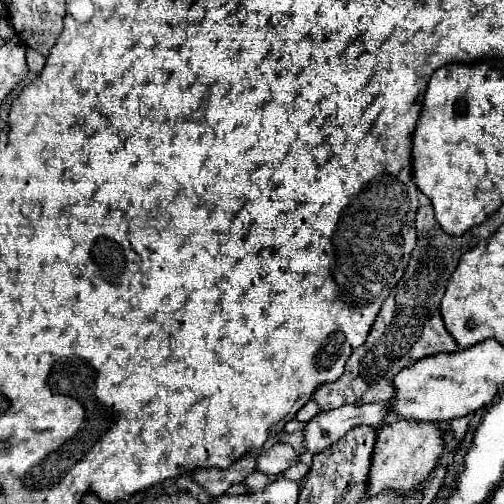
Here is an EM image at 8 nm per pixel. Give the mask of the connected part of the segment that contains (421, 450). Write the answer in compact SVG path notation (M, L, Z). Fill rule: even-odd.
M403 418L389 422L383 430L377 432L371 468L367 478L367 496L377 496L383 490L393 490L395 494L405 494L407 490L415 490L437 466L443 448L443 432L437 424L431 422L407 422Z

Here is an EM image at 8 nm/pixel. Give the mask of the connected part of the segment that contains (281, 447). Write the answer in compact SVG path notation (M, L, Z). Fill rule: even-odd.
M277 442L273 448L269 448L265 454L257 456L257 470L267 474L267 476L277 476L297 464L297 452L293 450L291 444Z

